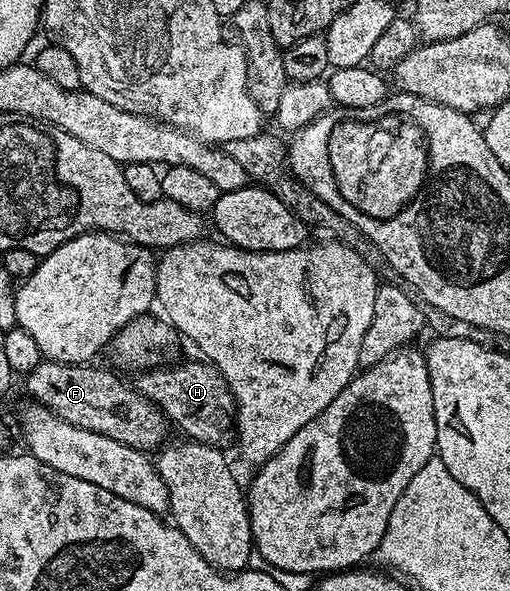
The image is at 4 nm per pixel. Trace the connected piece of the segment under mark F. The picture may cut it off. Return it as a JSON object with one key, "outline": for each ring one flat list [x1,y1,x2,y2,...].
{"outline":[[42,361,34,371,24,376,28,398,51,409,63,417,63,421,79,425,79,429,103,433,103,437,111,437,111,441,123,441,123,445,131,445,146,453,156,452,170,438,171,423,165,414,130,384,129,388,116,375,116,370,93,366,97,365]]}

